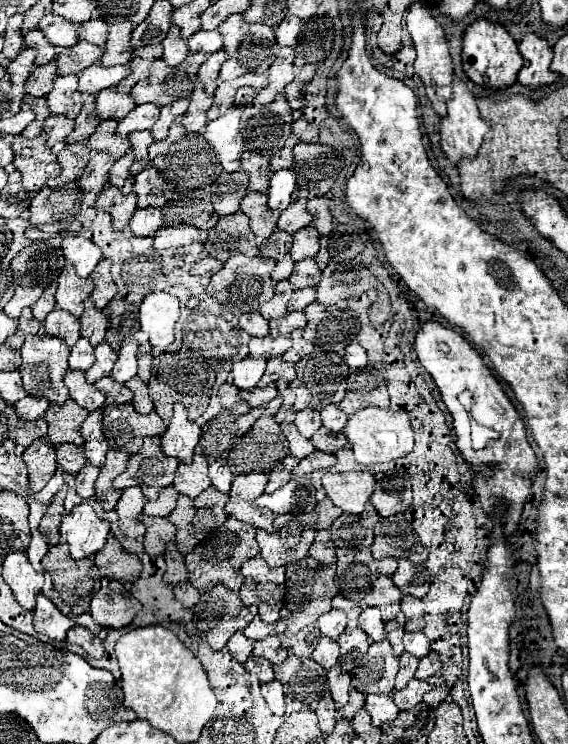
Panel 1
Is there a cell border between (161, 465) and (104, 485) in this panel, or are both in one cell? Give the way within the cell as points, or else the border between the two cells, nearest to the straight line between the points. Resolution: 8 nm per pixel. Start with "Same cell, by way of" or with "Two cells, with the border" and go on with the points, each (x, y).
Two cells, with the border (122, 491), (118, 488), (115, 488), (113, 482), (115, 481), (115, 478), (119, 476), (119, 474), (122, 474), (127, 469), (127, 464), (130, 455)

